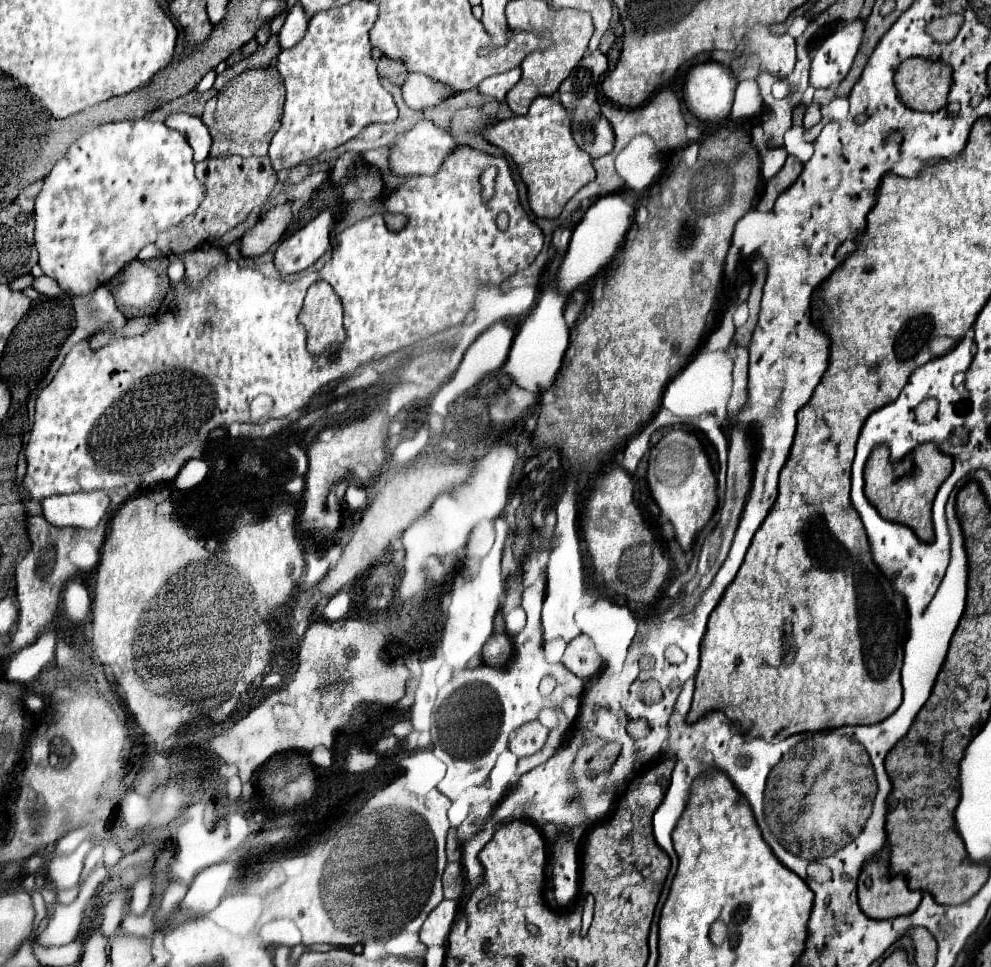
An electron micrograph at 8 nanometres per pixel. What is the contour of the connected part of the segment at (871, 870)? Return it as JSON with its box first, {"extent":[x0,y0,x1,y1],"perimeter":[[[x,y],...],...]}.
{"extent":[858,848,922,920],"perimeter":[[[888,848],[882,850],[880,858],[876,862],[868,862],[864,866],[864,872],[860,874],[858,880],[858,902],[862,912],[868,918],[874,920],[890,920],[890,918],[898,918],[898,916],[908,916],[912,912],[916,912],[920,900],[922,900],[922,892],[920,890],[908,890],[906,880],[902,876],[894,876],[888,878],[884,876],[882,870],[888,870]]]}

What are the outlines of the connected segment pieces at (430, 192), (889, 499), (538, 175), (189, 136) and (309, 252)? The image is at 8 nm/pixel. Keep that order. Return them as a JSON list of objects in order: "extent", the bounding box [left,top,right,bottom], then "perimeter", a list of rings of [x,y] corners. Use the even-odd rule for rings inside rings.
[{"extent":[24,146,544,500],"perimeter":[[[458,146],[452,150],[452,154],[448,154],[448,158],[444,160],[444,164],[440,166],[440,170],[432,176],[406,176],[404,184],[400,184],[392,194],[388,194],[382,200],[382,210],[386,214],[404,214],[408,216],[408,226],[400,232],[390,232],[384,224],[384,214],[376,212],[374,216],[362,218],[354,224],[350,224],[344,232],[336,234],[336,244],[332,246],[332,258],[330,262],[316,272],[316,276],[302,276],[296,282],[284,282],[278,278],[268,278],[258,270],[252,268],[240,268],[234,260],[228,260],[222,266],[216,266],[198,286],[192,286],[186,278],[178,280],[178,282],[170,282],[170,290],[162,302],[162,306],[158,308],[158,312],[154,314],[154,326],[140,334],[140,336],[114,336],[106,346],[102,346],[100,350],[91,350],[88,340],[78,342],[66,356],[64,364],[60,366],[58,374],[54,376],[54,380],[38,394],[36,398],[36,416],[34,416],[34,424],[32,424],[32,432],[30,432],[30,440],[26,446],[26,460],[28,460],[28,472],[24,478],[26,490],[30,494],[32,500],[42,500],[48,498],[52,494],[68,494],[68,492],[80,492],[80,490],[112,490],[112,488],[120,488],[126,486],[130,482],[140,484],[142,488],[152,488],[156,486],[156,482],[168,482],[174,480],[180,472],[180,468],[192,460],[192,458],[200,458],[202,456],[202,444],[208,438],[208,432],[218,428],[218,426],[226,426],[232,422],[252,422],[252,424],[264,424],[270,418],[282,418],[288,416],[292,412],[298,412],[300,408],[304,408],[310,398],[330,380],[336,380],[340,376],[344,376],[346,372],[354,370],[356,366],[368,362],[368,360],[376,360],[382,358],[390,352],[402,350],[426,336],[432,336],[440,330],[452,328],[456,324],[460,324],[464,320],[464,316],[468,314],[468,310],[472,310],[474,306],[474,294],[478,294],[478,290],[482,286],[498,286],[500,282],[504,282],[508,276],[512,276],[518,270],[524,270],[526,266],[530,266],[534,262],[534,258],[540,254],[542,246],[544,246],[544,236],[542,230],[530,222],[528,214],[524,212],[520,200],[518,200],[518,188],[516,182],[512,178],[510,166],[506,162],[506,158],[498,158],[498,156],[490,156],[486,152],[474,150],[470,146]],[[488,166],[496,166],[498,168],[498,178],[496,178],[496,194],[492,200],[482,202],[480,198],[480,174],[484,168]],[[500,212],[506,212],[510,216],[510,224],[506,228],[506,232],[498,230],[496,226],[496,216]],[[316,280],[326,280],[342,298],[342,306],[344,306],[344,330],[346,330],[346,340],[338,346],[336,354],[330,356],[328,350],[324,350],[322,354],[314,356],[308,352],[306,346],[306,328],[300,324],[298,314],[302,310],[302,302],[306,296],[306,290],[310,288],[310,284],[314,284]],[[114,404],[114,418],[110,416],[108,408],[112,408]],[[96,420],[98,420],[98,464],[92,464],[92,456],[88,456],[88,432],[92,432],[92,428],[96,428]]]},{"extent":[864,444,952,542],"perimeter":[[[922,444],[912,450],[900,464],[892,464],[886,448],[876,448],[864,470],[864,492],[868,502],[878,510],[878,514],[890,522],[904,524],[912,528],[912,532],[922,542],[932,542],[932,502],[942,486],[942,482],[952,472],[952,458],[940,454],[934,444]]]},{"extent":[484,96,596,218],"perimeter":[[[540,96],[532,102],[528,114],[524,116],[512,116],[508,120],[500,120],[494,126],[490,126],[484,132],[484,138],[502,148],[508,156],[512,156],[512,160],[516,162],[516,166],[520,168],[520,176],[524,180],[524,184],[528,186],[528,202],[530,202],[530,210],[540,216],[540,218],[558,218],[560,212],[564,210],[566,202],[588,182],[592,182],[596,178],[594,166],[592,166],[592,158],[578,148],[578,144],[572,140],[572,110],[564,108],[556,98],[552,96]]]},{"extent":[164,112,212,162],"perimeter":[[[178,112],[178,114],[168,114],[164,124],[168,128],[178,130],[188,140],[188,144],[194,150],[194,162],[200,162],[200,160],[204,160],[208,156],[212,140],[210,140],[208,128],[202,124],[200,118],[184,114],[184,112]]]},{"extent":[274,210,334,274],"perimeter":[[[322,210],[312,222],[302,230],[286,238],[274,256],[278,272],[294,274],[312,266],[326,250],[330,250],[330,232],[334,226],[334,216],[330,210]]]}]

